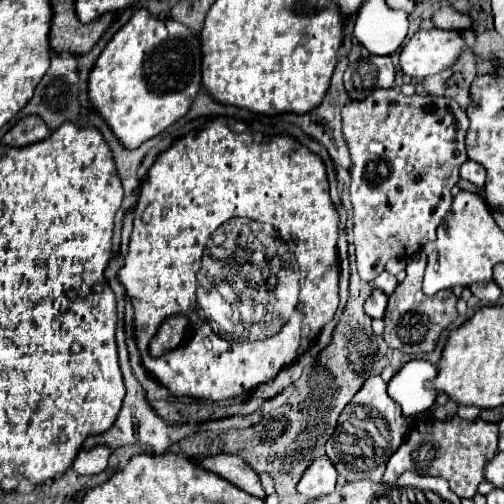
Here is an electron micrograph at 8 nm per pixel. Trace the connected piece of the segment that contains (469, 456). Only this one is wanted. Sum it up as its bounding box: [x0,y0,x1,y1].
[383,416,497,498]

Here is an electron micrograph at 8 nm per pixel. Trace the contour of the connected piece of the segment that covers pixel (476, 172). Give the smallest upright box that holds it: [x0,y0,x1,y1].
[461,160,485,190]

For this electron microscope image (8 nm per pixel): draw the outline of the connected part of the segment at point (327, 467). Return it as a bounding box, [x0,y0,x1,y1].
[297,456,337,500]

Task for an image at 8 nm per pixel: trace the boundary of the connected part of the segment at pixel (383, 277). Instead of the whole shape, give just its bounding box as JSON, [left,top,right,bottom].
[373,272,397,294]

